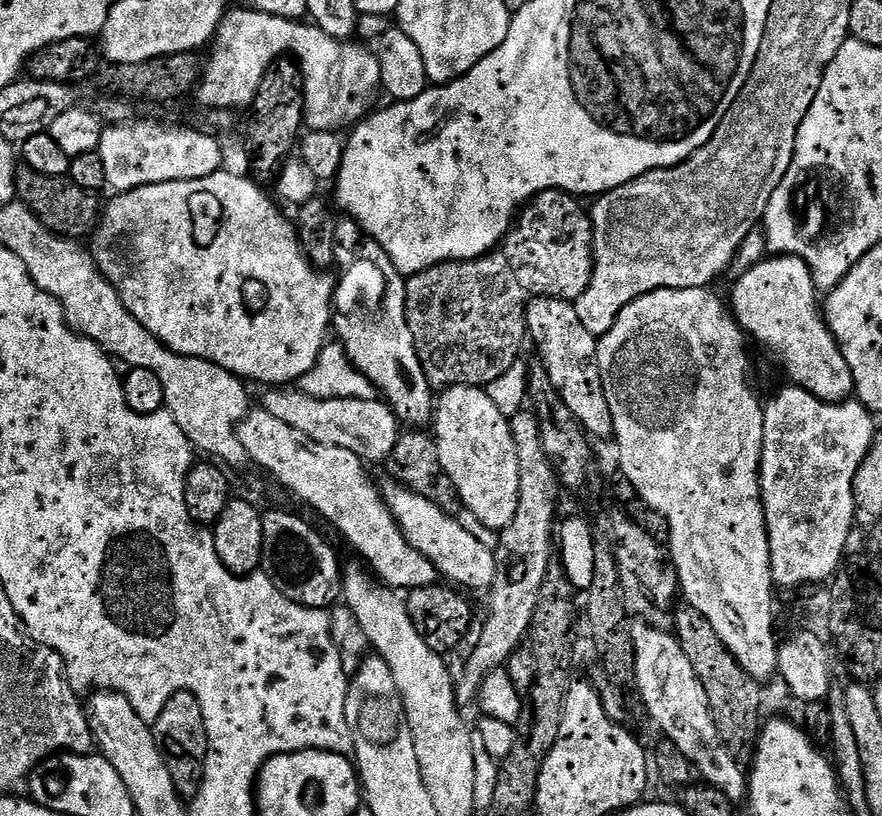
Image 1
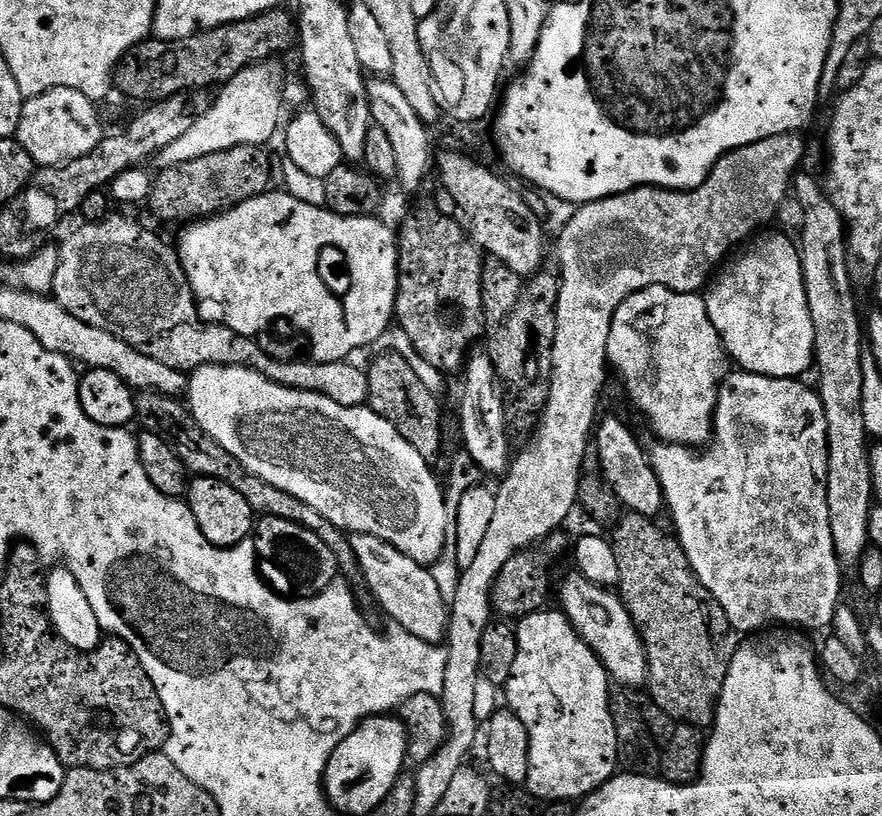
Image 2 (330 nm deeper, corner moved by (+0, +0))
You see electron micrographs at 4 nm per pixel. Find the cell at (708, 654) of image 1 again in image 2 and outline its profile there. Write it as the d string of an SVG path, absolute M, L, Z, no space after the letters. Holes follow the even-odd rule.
M625 511L611 529L612 549L618 558L618 595L640 632L640 641L648 656L646 689L652 695L651 703L661 708L673 722L704 730L716 719L716 703L738 647L738 633L710 590L706 590L692 572L680 541L675 535L668 533L667 536L656 523L655 519Z

